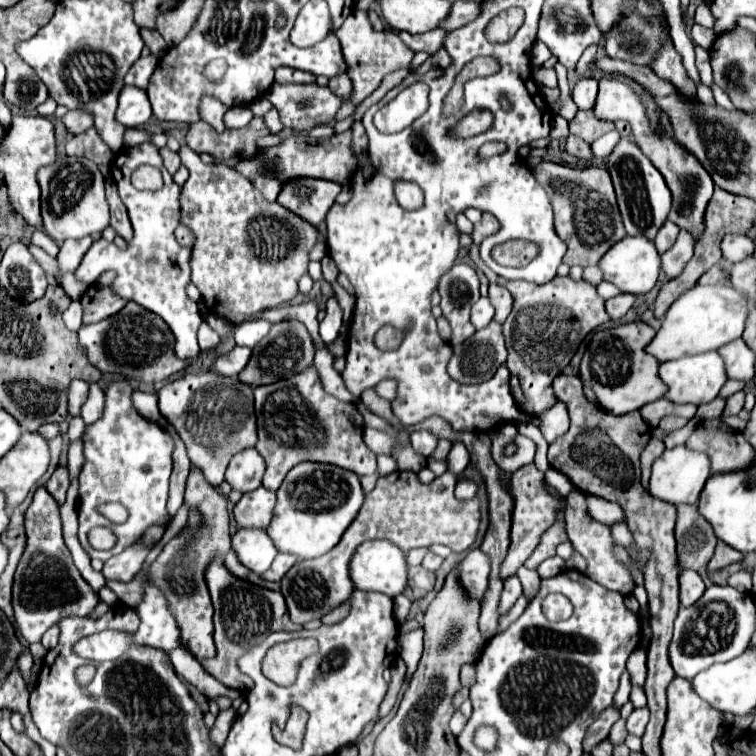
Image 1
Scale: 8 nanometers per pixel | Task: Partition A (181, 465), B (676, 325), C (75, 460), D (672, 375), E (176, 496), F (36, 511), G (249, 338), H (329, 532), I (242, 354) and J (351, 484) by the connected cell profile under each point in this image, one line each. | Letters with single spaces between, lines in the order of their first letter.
A E
B
C
D
F
G
H J
I

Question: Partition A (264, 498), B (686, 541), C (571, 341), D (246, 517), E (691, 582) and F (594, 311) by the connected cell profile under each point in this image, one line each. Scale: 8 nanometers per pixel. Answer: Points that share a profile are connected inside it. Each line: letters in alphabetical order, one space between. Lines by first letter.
A D
B
C F
E

